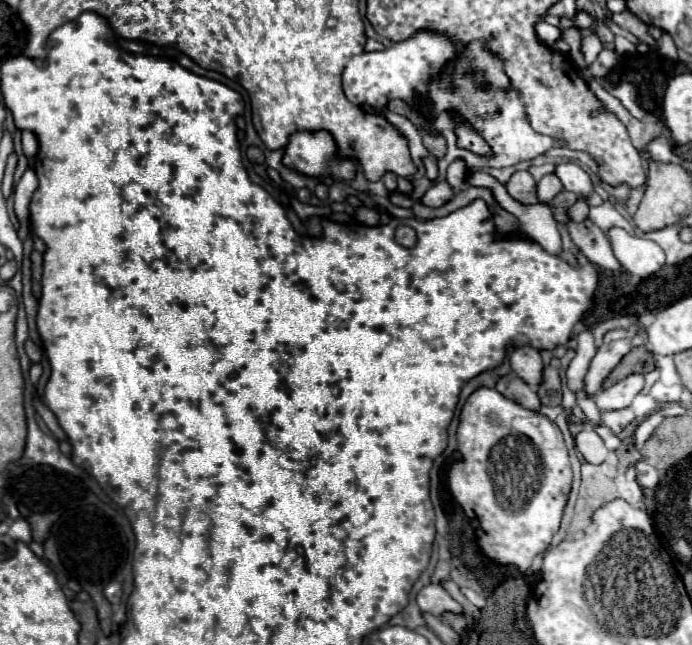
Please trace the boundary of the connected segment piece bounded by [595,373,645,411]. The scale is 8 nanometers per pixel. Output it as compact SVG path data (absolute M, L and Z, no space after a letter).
M635 373L635 375L629 375L625 377L623 381L603 389L599 395L597 395L597 405L605 411L611 411L611 409L623 409L623 407L629 407L633 397L643 389L645 385L645 377L641 373Z

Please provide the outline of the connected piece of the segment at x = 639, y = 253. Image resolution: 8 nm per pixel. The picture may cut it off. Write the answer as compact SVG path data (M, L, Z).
M611 227L607 237L611 241L613 255L631 275L649 277L665 265L663 249L645 237L631 235L621 227Z

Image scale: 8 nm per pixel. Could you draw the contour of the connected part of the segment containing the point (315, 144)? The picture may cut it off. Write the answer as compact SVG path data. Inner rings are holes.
M297 131L289 137L283 165L307 177L329 175L339 181L351 181L357 173L357 159L341 157L337 143L327 131Z

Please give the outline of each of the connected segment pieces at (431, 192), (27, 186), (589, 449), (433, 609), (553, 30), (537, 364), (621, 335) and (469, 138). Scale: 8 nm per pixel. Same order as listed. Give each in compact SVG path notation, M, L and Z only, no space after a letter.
M439 181L435 185L431 185L427 189L427 193L421 197L421 203L427 207L441 207L443 203L447 203L453 197L451 187L445 181Z
M27 169L21 177L21 181L13 187L15 215L19 219L17 235L19 235L21 241L25 241L27 235L29 235L29 201L31 201L37 187L39 187L39 183L37 183L37 175L35 175L33 169Z
M583 429L579 435L575 435L575 445L589 463L603 463L607 459L607 447L603 445L603 439L593 429Z
M429 583L425 585L423 589L419 589L417 593L417 605L421 611L427 611L431 615L441 615L443 611L455 611L455 613L461 613L461 605L455 603L449 593L437 585L437 583Z
M539 21L539 25L535 25L535 29L537 29L537 33L539 33L539 39L541 39L543 43L551 45L551 47L553 47L553 45L561 39L561 35L563 35L561 27L553 27L553 25L545 23L545 21Z
M523 345L523 347L515 347L511 351L511 369L523 377L523 381L527 381L529 385L539 385L539 377L543 371L543 361L541 361L541 353L535 347Z
M641 323L639 325L627 325L619 329L611 329L605 333L603 343L597 347L597 353L591 361L589 373L587 373L587 385L585 391L589 395L597 393L603 385L603 379L615 369L615 365L631 351L631 341L635 335L641 333Z
M455 115L455 135L457 135L457 147L469 149L471 153L475 153L479 157L491 157L493 155L487 141L461 115Z

